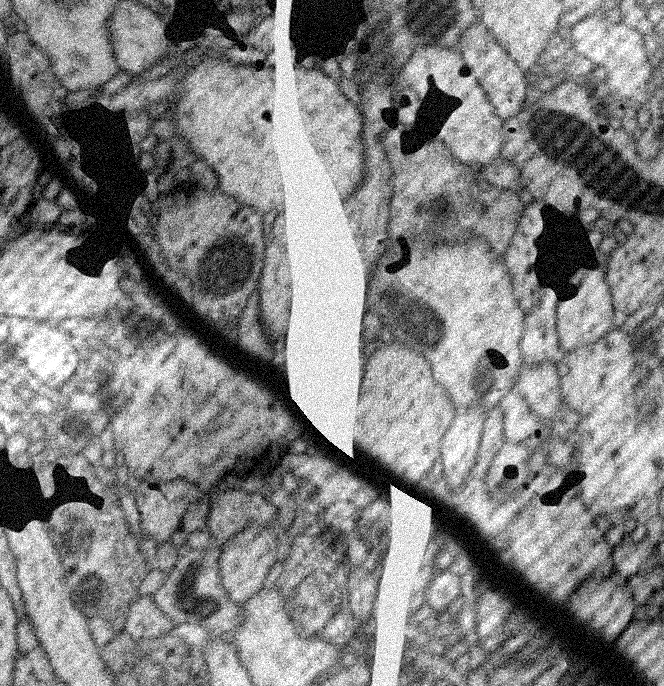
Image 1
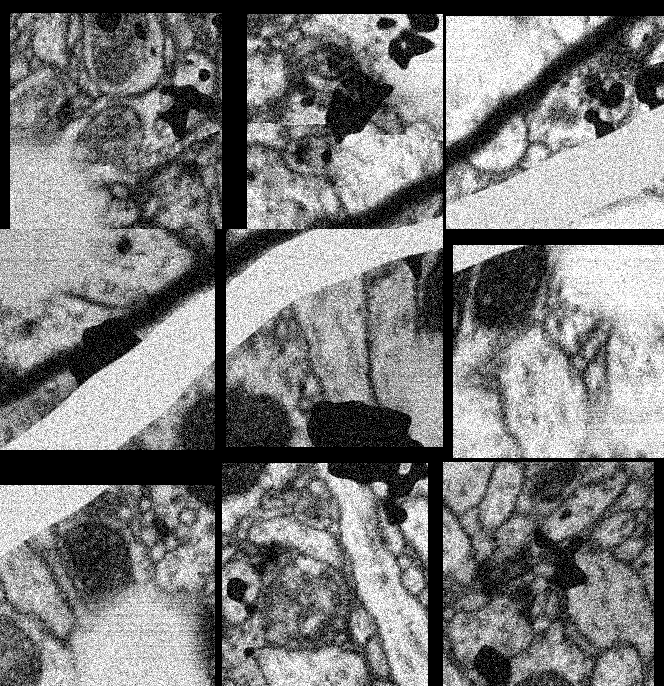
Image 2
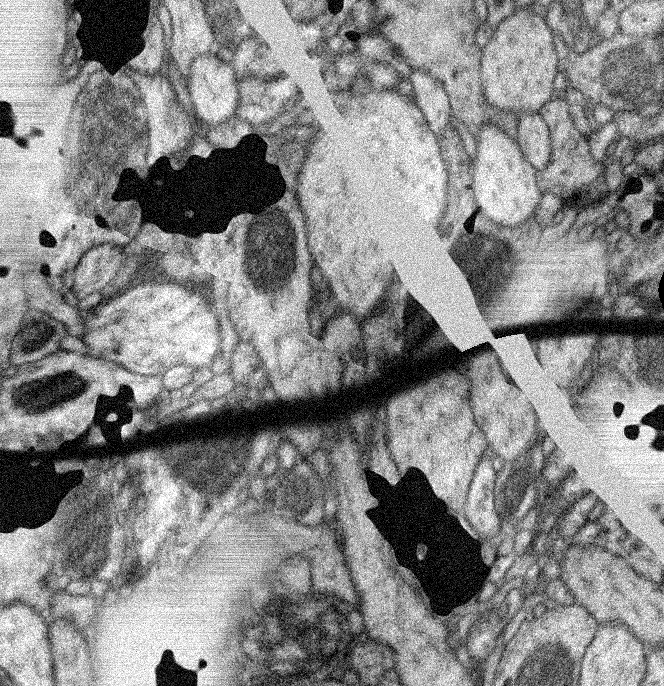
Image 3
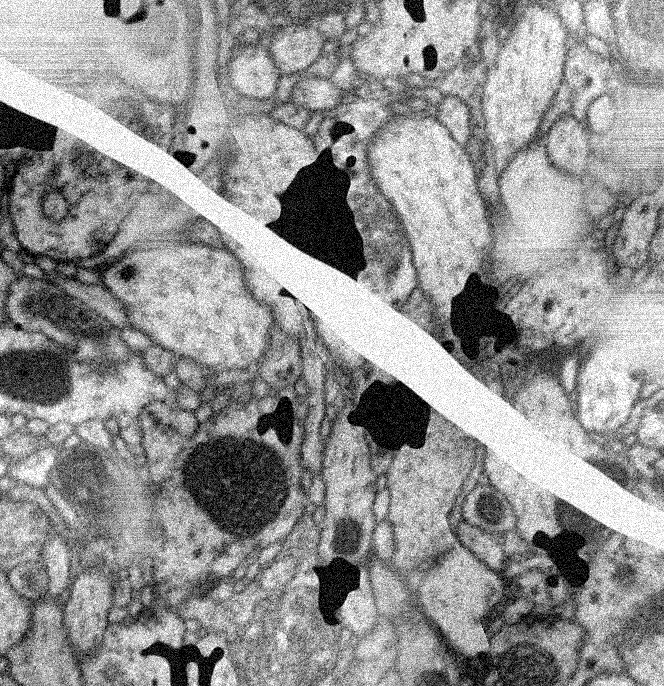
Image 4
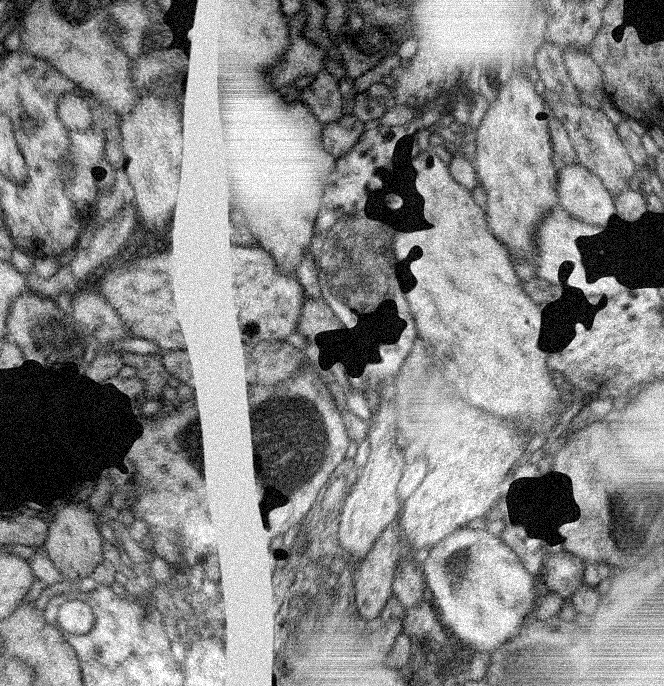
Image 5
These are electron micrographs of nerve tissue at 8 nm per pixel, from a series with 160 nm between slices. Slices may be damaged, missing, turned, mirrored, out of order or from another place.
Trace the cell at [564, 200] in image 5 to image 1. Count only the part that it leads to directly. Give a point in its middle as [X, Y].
[503, 78]

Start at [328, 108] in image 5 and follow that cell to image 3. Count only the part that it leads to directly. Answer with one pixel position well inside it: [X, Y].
[268, 61]

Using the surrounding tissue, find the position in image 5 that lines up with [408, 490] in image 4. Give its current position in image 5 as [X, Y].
[442, 447]

